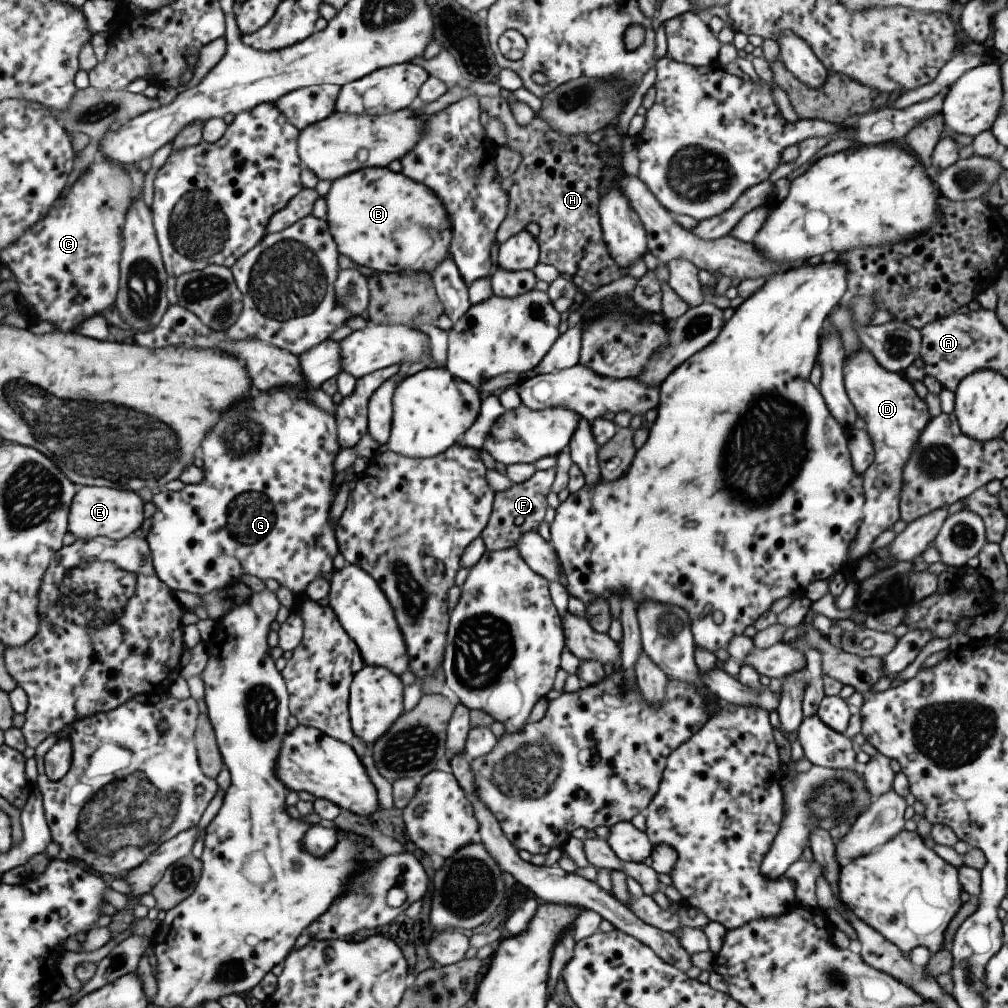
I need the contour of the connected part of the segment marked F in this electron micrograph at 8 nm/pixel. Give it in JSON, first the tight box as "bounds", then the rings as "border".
{"bounds":[480,467,555,551],"border":[[[554,467],[536,471],[528,480],[510,485],[510,488],[504,489],[502,492],[494,493],[495,497],[488,524],[480,534],[488,551],[516,547],[522,535],[538,530],[538,526],[544,520],[546,508],[548,508],[546,496],[551,491],[555,474]]]}

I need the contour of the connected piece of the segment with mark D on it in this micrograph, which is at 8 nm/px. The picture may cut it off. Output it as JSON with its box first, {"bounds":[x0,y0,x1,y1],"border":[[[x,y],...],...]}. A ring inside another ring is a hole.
{"bounds":[843,349,930,564],"border":[[[858,349],[843,363],[845,389],[858,411],[866,421],[866,430],[871,436],[875,450],[873,463],[864,471],[865,506],[862,524],[850,542],[847,560],[856,564],[862,557],[872,553],[874,540],[892,529],[901,519],[901,488],[903,485],[903,468],[909,459],[912,447],[920,439],[922,430],[930,420],[928,407],[918,397],[915,388],[901,373],[886,370],[868,349]]]}

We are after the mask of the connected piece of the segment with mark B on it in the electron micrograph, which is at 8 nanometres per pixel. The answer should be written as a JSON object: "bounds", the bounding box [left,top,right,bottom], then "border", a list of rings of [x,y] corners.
{"bounds":[327,167,452,273],"border":[[[387,167],[365,168],[331,182],[327,202],[327,223],[337,249],[356,265],[368,266],[376,273],[395,273],[402,270],[431,273],[450,257],[452,240],[451,218],[445,204],[435,192],[412,180],[403,172],[395,173]]]}

